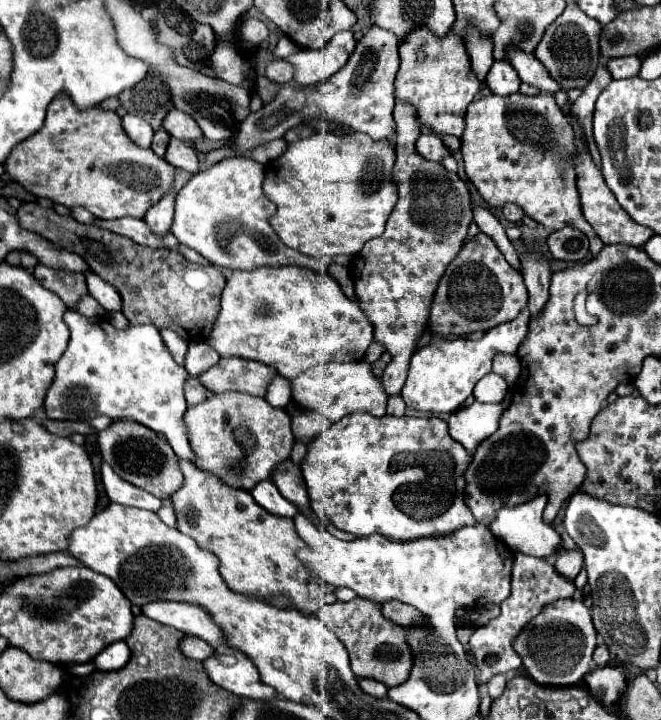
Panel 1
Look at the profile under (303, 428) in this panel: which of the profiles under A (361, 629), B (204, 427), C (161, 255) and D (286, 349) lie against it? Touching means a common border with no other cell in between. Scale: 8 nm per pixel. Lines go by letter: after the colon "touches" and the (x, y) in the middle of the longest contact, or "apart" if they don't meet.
A: apart
B: touches (291, 429)
C: apart
D: apart

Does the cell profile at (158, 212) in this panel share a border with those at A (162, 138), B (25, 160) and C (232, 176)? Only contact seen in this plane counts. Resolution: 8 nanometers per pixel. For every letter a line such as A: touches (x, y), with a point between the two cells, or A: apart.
A: apart
B: touches (157, 202)
C: touches (173, 211)

